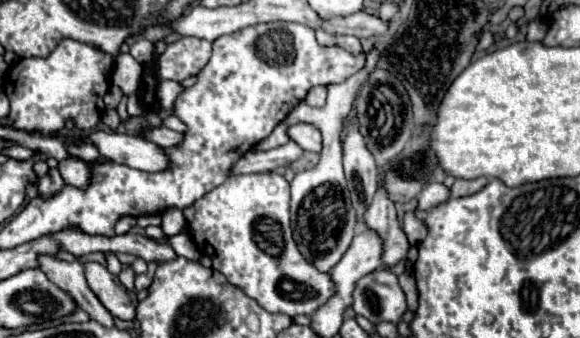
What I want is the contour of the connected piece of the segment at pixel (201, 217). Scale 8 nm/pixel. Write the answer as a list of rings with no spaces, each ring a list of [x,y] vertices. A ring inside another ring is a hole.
[[[290,140],[288,144],[278,146],[274,150],[266,150],[266,152],[250,150],[232,168],[232,172],[248,172],[248,174],[232,174],[222,186],[214,188],[204,198],[196,200],[190,208],[184,210],[184,216],[188,222],[188,232],[190,232],[192,240],[196,242],[198,250],[202,254],[210,256],[212,268],[222,272],[230,284],[242,288],[264,310],[288,314],[290,318],[296,314],[310,316],[318,306],[322,306],[334,294],[334,284],[332,284],[330,274],[322,274],[310,262],[306,262],[292,240],[288,180],[282,174],[266,172],[266,170],[282,168],[282,166],[298,160],[302,156],[302,152],[304,150],[294,140]]]

